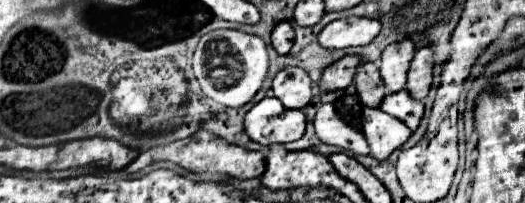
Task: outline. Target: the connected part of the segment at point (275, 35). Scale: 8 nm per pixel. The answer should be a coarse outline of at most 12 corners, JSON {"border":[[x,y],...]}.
{"border":[[289,21],[275,25],[271,45],[279,55],[289,53],[293,29]]}

